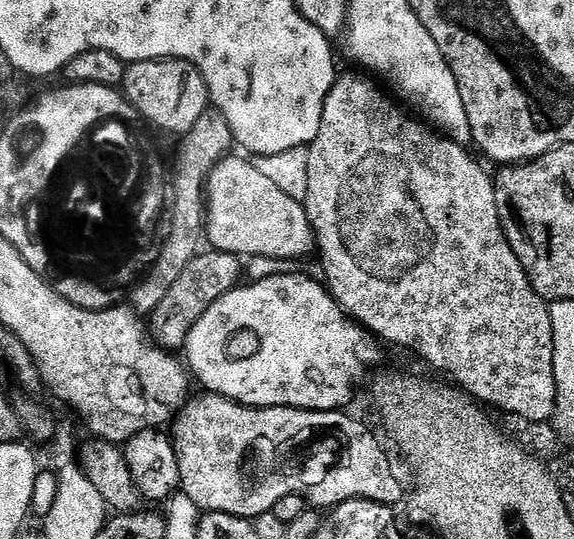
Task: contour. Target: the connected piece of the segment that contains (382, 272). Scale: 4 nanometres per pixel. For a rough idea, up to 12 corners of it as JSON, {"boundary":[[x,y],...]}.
{"boundary":[[346,73],[308,147],[325,285],[549,423],[551,307],[463,143]]}

